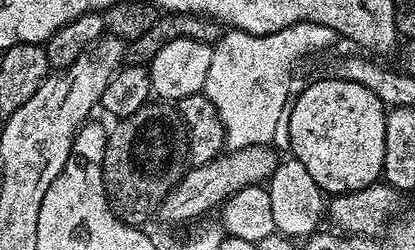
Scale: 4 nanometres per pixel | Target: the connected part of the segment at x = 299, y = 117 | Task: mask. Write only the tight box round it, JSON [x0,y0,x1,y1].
[287,75,387,195]

